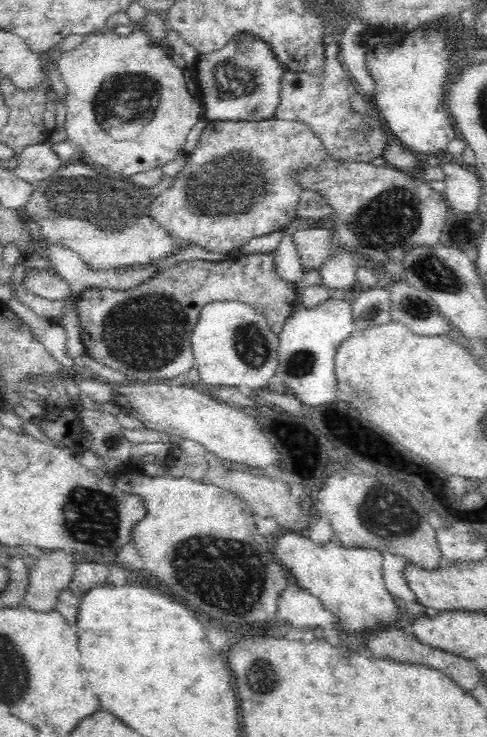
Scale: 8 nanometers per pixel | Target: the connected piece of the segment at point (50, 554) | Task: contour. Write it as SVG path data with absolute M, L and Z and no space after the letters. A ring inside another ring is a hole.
M43 550L36 564L30 568L29 588L24 605L36 612L50 612L56 609L58 594L67 590L77 566L69 552Z

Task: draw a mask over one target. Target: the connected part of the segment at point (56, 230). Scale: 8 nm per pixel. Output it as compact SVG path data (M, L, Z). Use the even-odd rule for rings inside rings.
M83 157L65 164L35 185L32 198L22 208L26 219L41 226L41 236L46 242L77 252L92 270L124 270L159 263L182 245L150 217L149 204L154 198L148 193L149 189L137 186L128 178L102 171Z

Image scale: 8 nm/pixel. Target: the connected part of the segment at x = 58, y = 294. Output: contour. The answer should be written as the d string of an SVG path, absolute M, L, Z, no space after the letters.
M50 268L29 271L23 284L32 294L51 301L71 296L70 285Z

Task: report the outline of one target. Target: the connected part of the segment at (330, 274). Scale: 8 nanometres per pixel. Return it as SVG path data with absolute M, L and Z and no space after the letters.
M342 250L328 256L318 268L321 276L321 285L328 290L353 289L356 282L357 260L360 255Z

